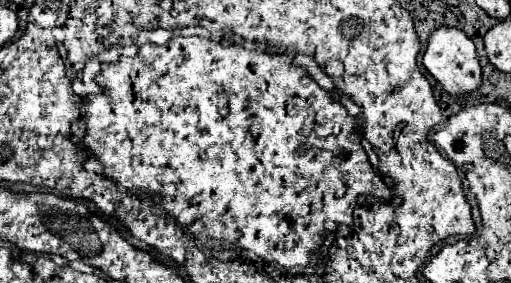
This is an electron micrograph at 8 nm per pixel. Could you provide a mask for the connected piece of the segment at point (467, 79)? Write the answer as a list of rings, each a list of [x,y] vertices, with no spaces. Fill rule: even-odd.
[[[450,26],[436,28],[428,38],[428,46],[426,46],[422,64],[442,84],[442,88],[450,94],[474,92],[482,80],[482,68],[480,68],[480,62],[476,56],[474,42],[458,28],[450,28]]]

